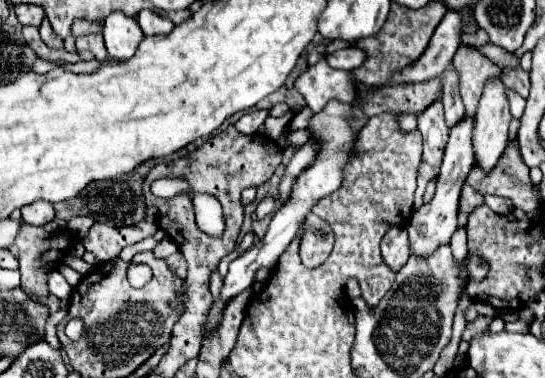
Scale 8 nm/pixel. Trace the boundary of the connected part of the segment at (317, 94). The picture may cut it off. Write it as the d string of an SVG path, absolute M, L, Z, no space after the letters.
M325 58L319 60L319 64L307 66L307 70L301 72L301 76L295 80L295 90L305 98L307 106L313 112L319 112L331 98L353 102L355 96L351 74L331 68Z

